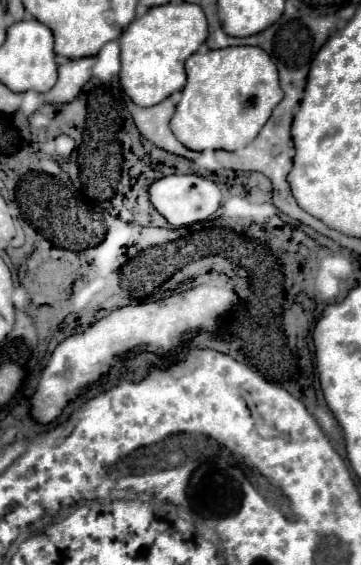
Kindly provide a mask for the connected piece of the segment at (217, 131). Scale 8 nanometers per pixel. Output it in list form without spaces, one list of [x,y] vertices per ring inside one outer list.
[[[255,46],[195,52],[187,58],[185,68],[187,84],[169,126],[189,150],[237,150],[247,146],[283,98],[273,60],[265,50]]]

